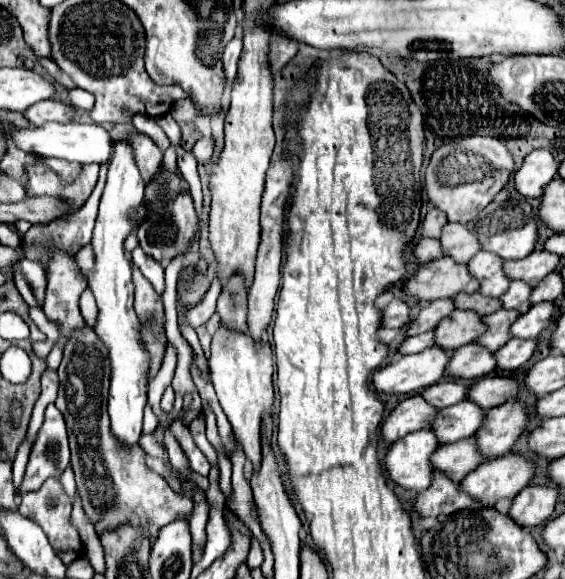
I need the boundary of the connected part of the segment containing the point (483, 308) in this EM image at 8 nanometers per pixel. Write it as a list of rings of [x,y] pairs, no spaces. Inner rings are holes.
[[[480,292],[458,294],[454,298],[454,302],[456,302],[456,308],[460,308],[460,310],[474,310],[474,312],[478,312],[482,316],[492,314],[492,312],[496,312],[496,310],[502,308],[502,304],[500,304],[498,298],[488,298],[488,296],[484,298],[484,296],[480,296]]]

